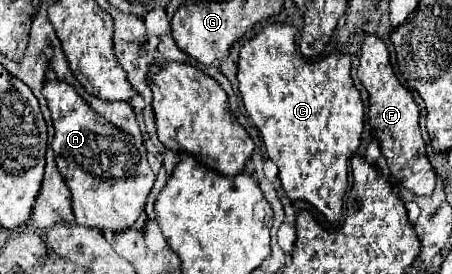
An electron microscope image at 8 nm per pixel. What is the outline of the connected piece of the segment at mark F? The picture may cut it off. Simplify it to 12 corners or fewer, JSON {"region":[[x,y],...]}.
{"region":[[367,36],[357,72],[373,138],[395,180],[435,190],[419,106],[387,46]]}

